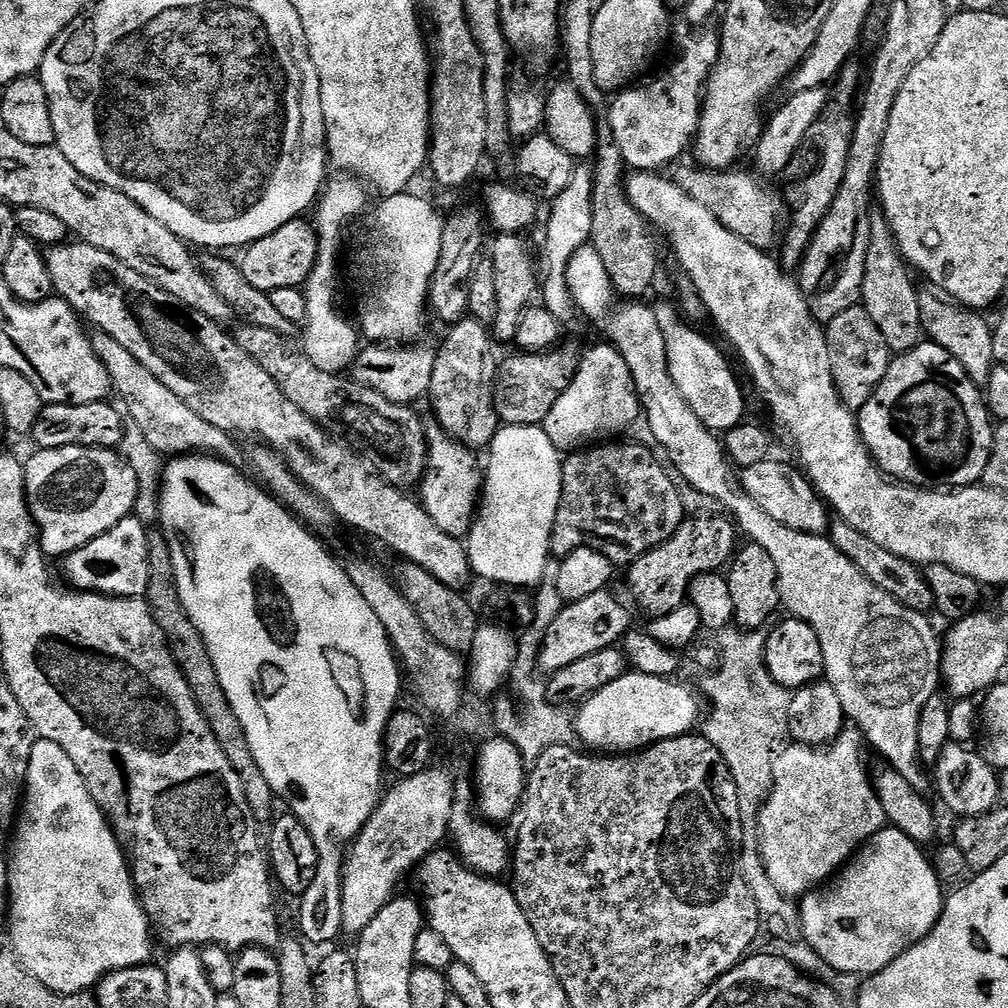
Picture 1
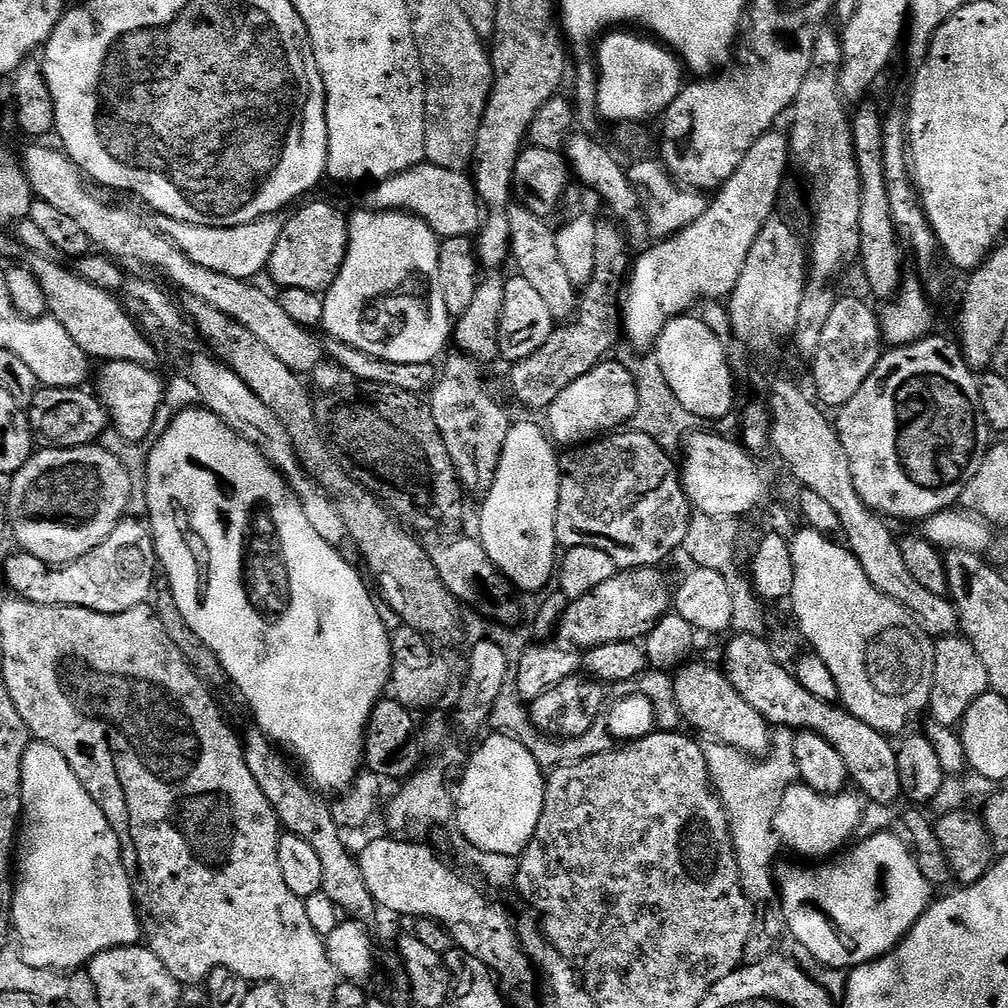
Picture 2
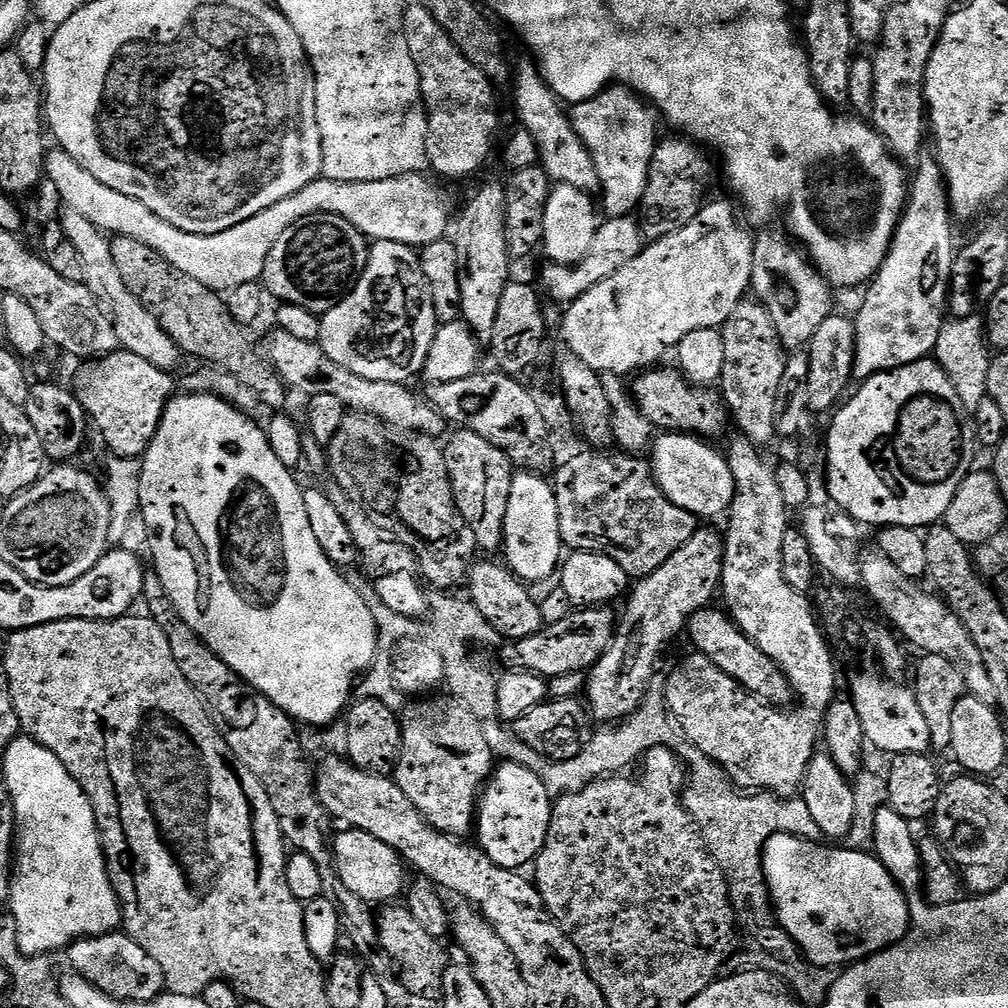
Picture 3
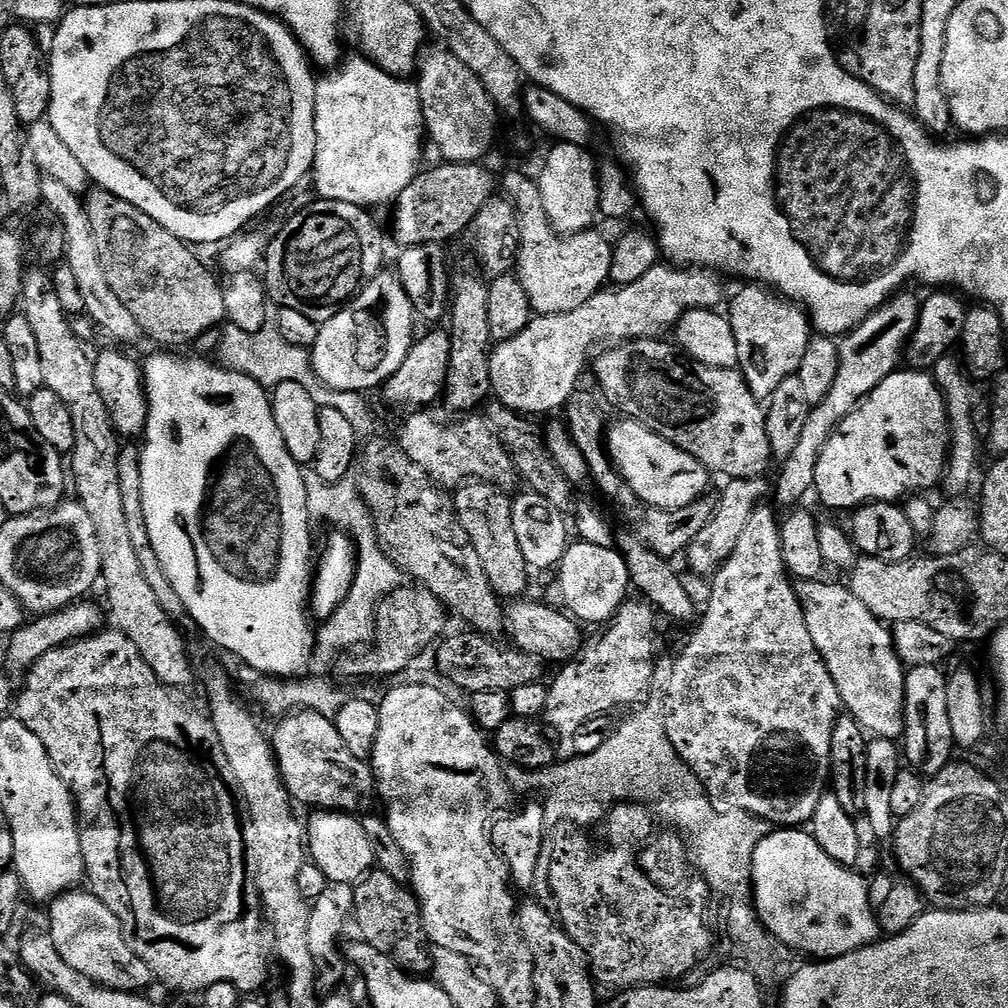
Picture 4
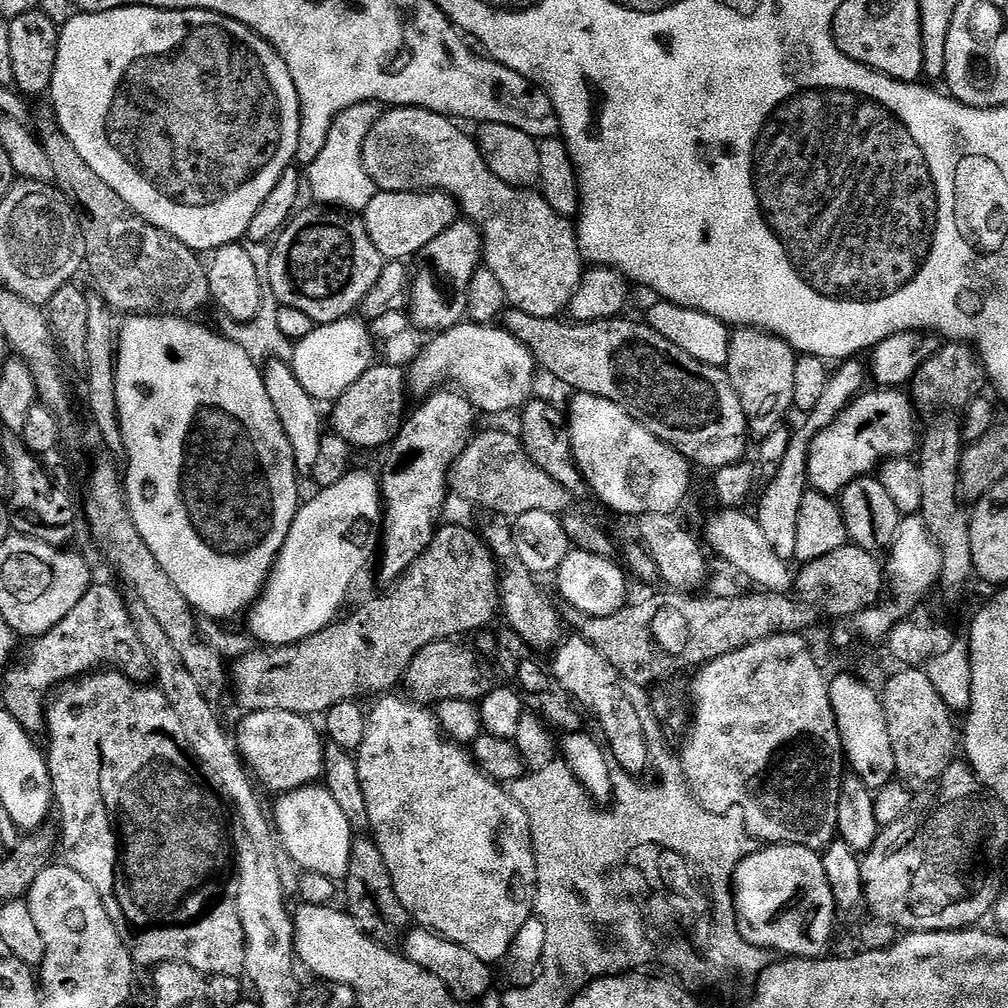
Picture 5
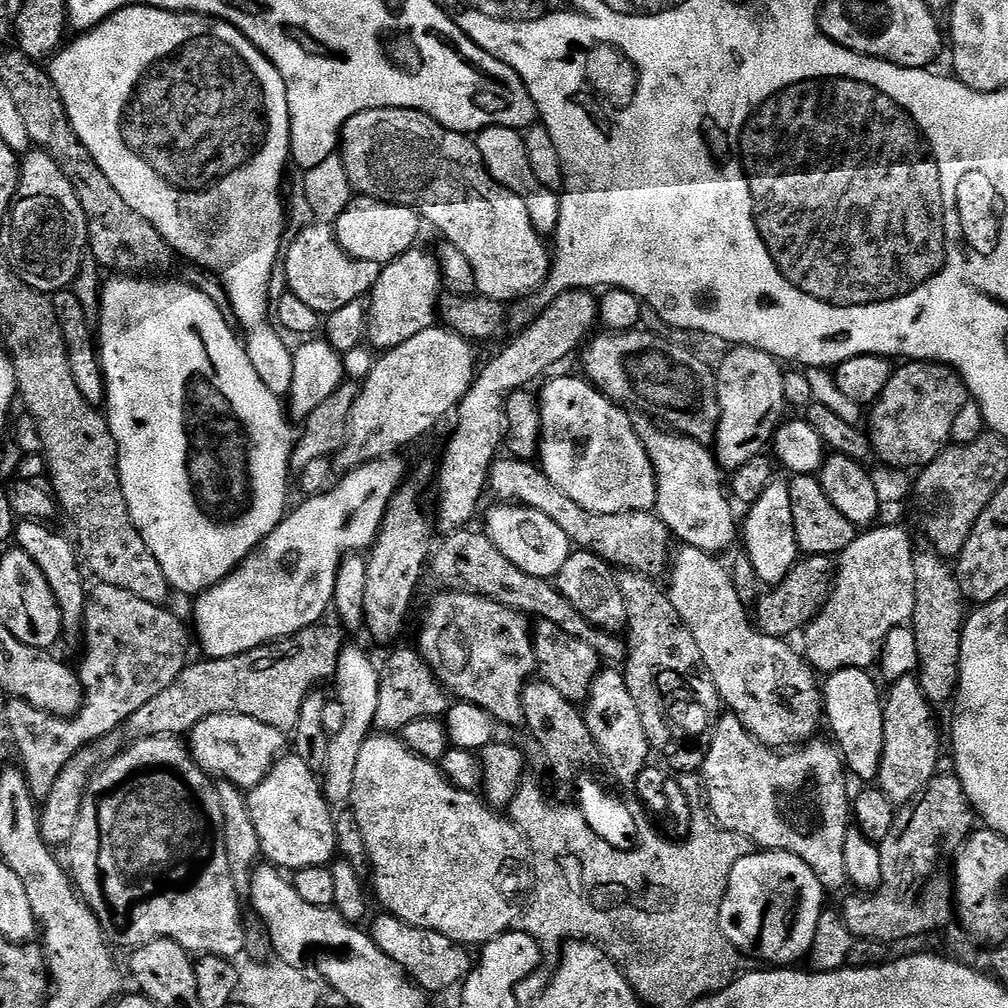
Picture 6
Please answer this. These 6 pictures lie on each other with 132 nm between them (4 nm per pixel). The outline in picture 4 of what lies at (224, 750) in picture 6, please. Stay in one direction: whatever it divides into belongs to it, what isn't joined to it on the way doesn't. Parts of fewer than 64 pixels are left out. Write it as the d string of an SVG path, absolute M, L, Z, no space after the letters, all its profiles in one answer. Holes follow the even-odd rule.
M292 711L279 721L276 733L270 736L276 765L288 788L288 794L297 805L309 804L312 810L359 813L359 808L374 792L374 777L365 761L354 758L346 750L335 723L322 714L309 711Z

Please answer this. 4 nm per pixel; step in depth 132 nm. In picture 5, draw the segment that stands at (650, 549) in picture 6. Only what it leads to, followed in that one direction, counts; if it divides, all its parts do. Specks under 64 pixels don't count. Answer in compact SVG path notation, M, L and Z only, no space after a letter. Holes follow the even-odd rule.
M492 428L489 432L477 431L468 441L466 450L452 461L452 471L448 482L453 493L465 496L472 504L489 508L500 518L515 518L531 512L545 512L551 516L563 517L573 507L574 497L542 466L538 466L526 454L519 435L499 432Z

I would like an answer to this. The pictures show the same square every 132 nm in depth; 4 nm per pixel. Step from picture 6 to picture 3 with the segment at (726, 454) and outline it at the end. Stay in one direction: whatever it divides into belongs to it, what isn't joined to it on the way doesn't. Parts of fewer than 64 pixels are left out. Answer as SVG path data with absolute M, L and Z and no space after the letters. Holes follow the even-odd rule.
M764 232L755 237L756 253L750 292L770 314L785 349L800 350L814 338L814 330L818 330L818 326L833 315L834 289L811 259L791 239L784 240L785 233L781 232Z

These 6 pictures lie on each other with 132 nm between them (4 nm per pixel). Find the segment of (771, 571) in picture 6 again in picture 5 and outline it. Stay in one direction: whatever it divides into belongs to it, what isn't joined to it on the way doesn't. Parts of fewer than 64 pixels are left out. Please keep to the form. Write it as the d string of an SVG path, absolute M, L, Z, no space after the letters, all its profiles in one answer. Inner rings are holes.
M849 358L837 363L831 369L826 390L822 390L822 398L814 410L810 410L803 417L804 425L797 432L793 431L788 437L786 454L782 454L779 464L775 465L772 481L764 488L760 501L756 504L754 515L758 526L762 528L762 538L770 544L770 550L782 559L791 561L796 554L798 540L798 509L802 506L804 493L809 491L808 482L808 447L814 437L832 424L847 410L848 405L865 391L866 381L869 379L865 361L860 358Z

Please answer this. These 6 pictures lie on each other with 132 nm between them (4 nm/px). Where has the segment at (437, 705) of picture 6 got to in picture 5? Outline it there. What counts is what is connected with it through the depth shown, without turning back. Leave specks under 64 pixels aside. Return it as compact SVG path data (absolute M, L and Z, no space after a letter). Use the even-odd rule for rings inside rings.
M455 639L430 642L430 646L422 646L418 654L404 671L402 688L417 704L435 706L447 700L483 700L487 692L491 692L494 684L488 681L488 672L484 664L467 648Z

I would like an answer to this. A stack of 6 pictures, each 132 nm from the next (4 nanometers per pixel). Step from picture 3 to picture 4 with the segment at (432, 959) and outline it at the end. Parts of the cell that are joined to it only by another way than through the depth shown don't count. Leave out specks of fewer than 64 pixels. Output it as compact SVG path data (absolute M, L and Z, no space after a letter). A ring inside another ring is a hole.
M373 870L351 892L352 904L356 907L356 928L363 943L374 946L374 950L386 954L405 970L429 967L430 941L424 934L420 904L405 885L394 882L390 874Z

